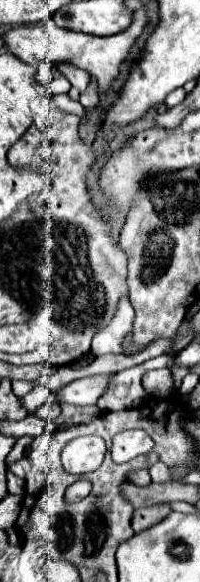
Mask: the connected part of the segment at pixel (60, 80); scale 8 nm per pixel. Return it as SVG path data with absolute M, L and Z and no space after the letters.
M55 76L55 80L53 80L53 84L49 86L49 92L47 92L47 100L53 100L57 94L67 94L69 92L69 88L71 88L71 84L69 84L69 80L65 78L65 76Z

